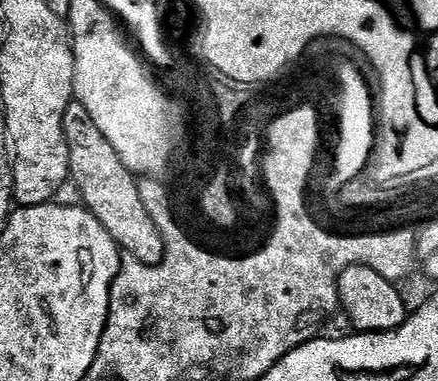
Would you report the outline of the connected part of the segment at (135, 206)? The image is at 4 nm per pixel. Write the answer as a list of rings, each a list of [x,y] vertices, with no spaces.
[[[76,101],[70,103],[67,113],[63,117],[63,137],[69,146],[69,177],[72,186],[77,186],[77,191],[81,194],[80,202],[95,216],[99,225],[103,225],[103,229],[107,229],[107,233],[111,233],[117,246],[128,258],[130,255],[131,258],[138,259],[142,268],[160,265],[165,260],[165,242],[157,229],[158,222],[149,216],[142,203],[142,188],[133,172],[127,169],[127,165],[123,165],[123,161],[119,161],[119,153],[115,153],[111,141],[107,141],[107,137],[103,137],[103,133],[99,133],[99,125],[95,125],[95,121],[91,121],[91,113],[87,113],[83,104]]]

